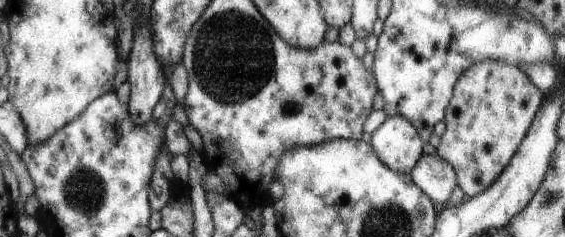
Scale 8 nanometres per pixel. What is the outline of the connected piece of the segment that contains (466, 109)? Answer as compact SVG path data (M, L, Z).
M494 58L475 62L462 72L447 106L446 129L436 152L457 171L461 189L468 198L490 188L517 155L522 141L542 107L543 93L519 67L509 67Z

